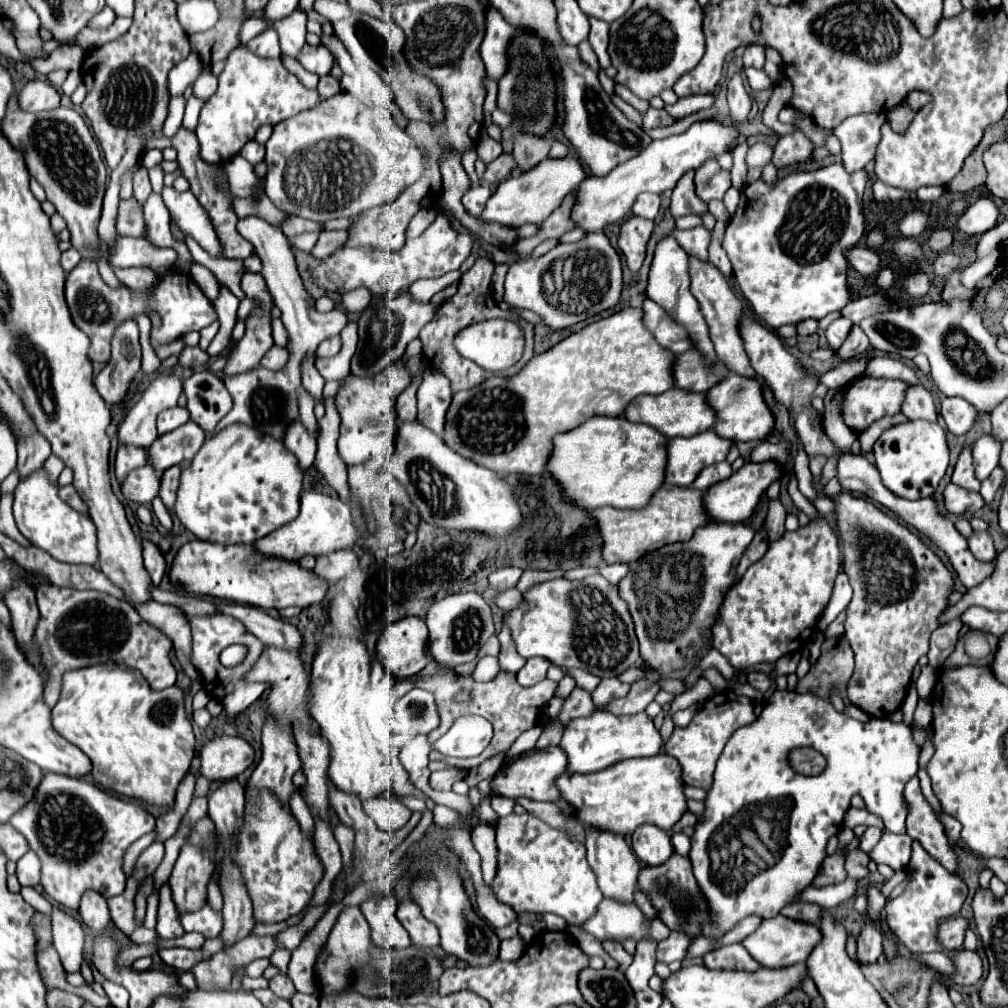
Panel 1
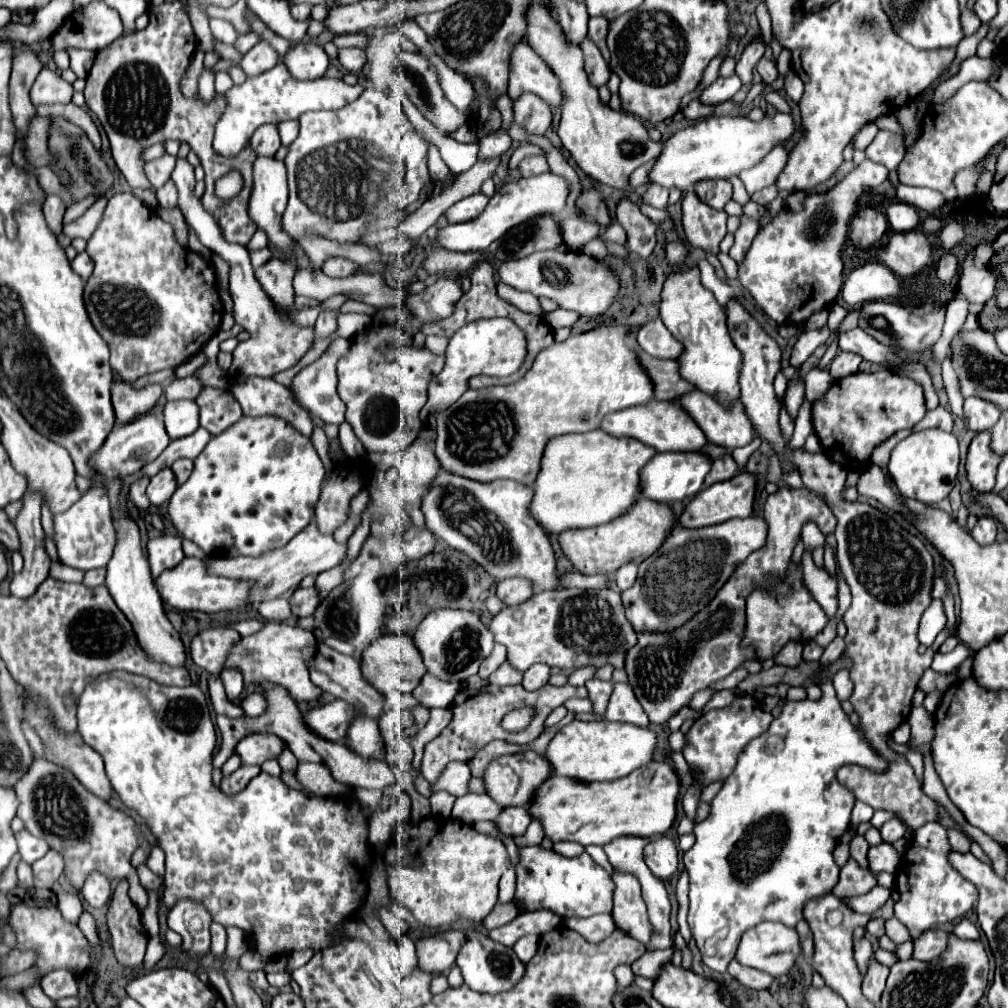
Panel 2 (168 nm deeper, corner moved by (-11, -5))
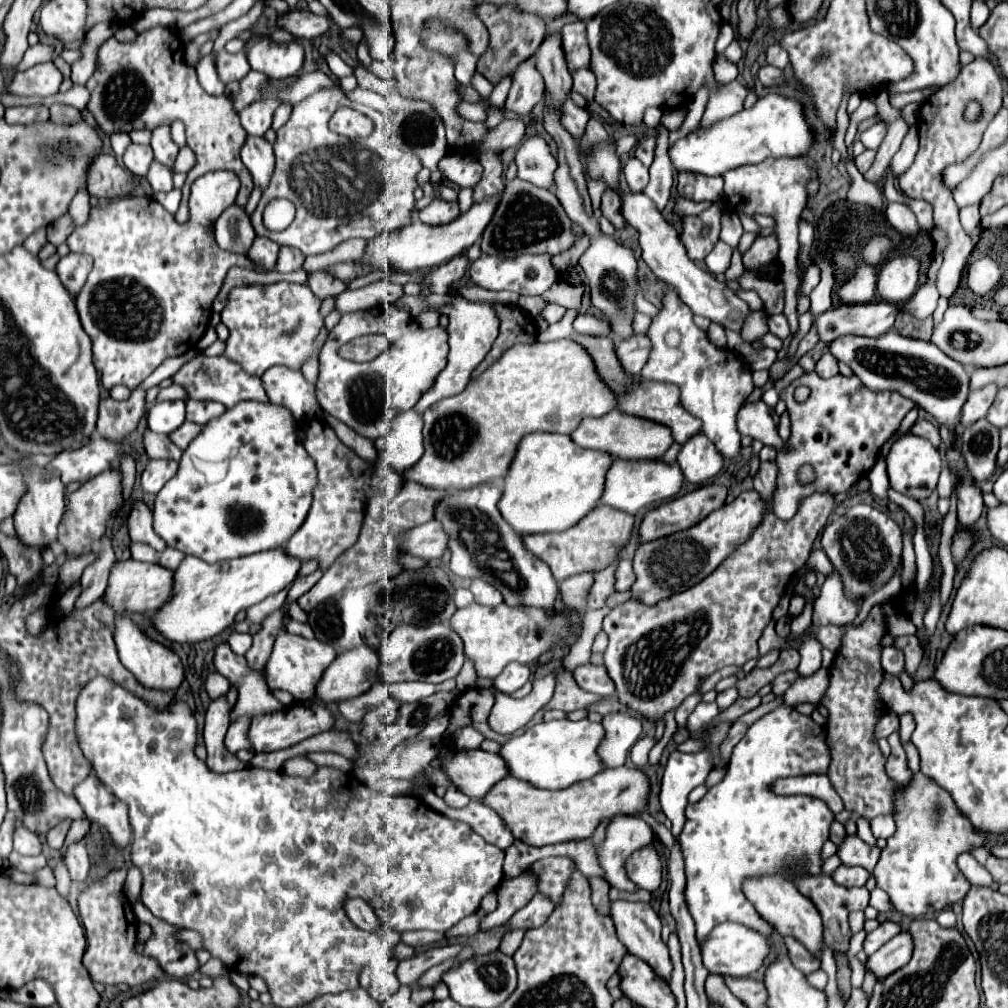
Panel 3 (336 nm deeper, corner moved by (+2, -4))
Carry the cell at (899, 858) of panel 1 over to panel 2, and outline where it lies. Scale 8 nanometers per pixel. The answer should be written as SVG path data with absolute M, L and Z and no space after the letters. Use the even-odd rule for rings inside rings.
M878 844L878 846L870 846L868 850L868 868L870 872L874 874L880 874L880 872L896 872L900 864L900 854L894 850L892 844Z

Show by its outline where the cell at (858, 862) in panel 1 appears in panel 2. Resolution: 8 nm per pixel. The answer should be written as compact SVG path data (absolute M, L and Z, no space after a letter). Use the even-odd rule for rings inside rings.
M856 834L850 842L850 856L862 866L862 868L868 868L868 860L866 860L866 852L868 852L868 842L864 840L864 836Z

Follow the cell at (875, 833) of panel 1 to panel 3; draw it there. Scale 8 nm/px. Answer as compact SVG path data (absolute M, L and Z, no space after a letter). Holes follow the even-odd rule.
M879 815L875 819L871 819L871 829L873 829L873 835L879 839L889 839L893 833L895 833L895 821L893 817L889 815Z

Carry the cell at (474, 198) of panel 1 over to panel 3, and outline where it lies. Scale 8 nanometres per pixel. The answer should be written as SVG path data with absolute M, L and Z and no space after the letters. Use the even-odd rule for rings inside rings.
M433 199L425 209L419 211L419 221L427 225L443 225L451 223L459 215L459 203L457 201L443 201L443 199Z

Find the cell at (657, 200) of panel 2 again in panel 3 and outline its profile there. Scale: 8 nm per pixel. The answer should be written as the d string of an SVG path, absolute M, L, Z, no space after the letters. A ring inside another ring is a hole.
M635 157L629 159L629 161L623 165L623 175L625 175L627 185L629 185L629 189L631 189L633 193L643 193L643 189L647 187L647 183L649 183L649 173L647 173L647 171L649 171L649 169L647 169L641 161L637 161Z

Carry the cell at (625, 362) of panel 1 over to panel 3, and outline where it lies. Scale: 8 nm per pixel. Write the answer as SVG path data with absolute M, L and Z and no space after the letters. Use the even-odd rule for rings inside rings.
M535 341L529 345L511 347L483 375L473 379L465 387L465 391L455 397L447 397L425 411L425 453L419 463L411 467L411 471L407 471L407 475L403 477L425 487L445 491L471 489L491 479L503 479L509 473L519 441L525 435L535 431L571 435L579 427L583 417L601 417L613 409L617 409L617 395L601 379L593 357L577 341Z

